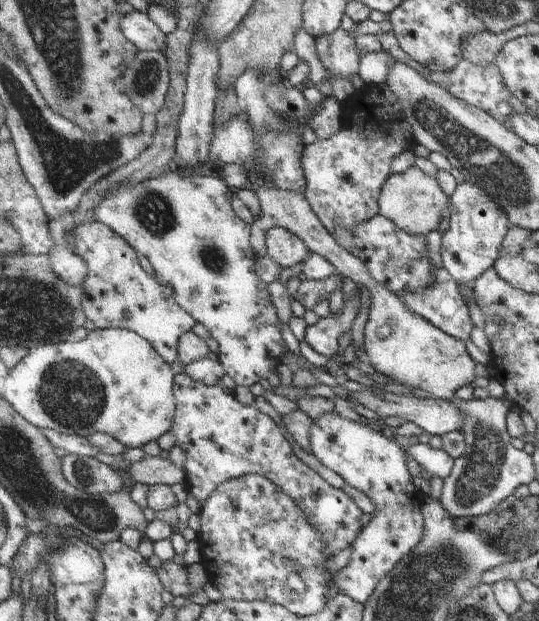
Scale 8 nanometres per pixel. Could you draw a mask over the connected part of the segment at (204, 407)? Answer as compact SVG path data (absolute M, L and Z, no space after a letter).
M184 373L178 374L175 381L176 414L171 431L175 444L182 448L186 457L187 478L182 486L193 507L205 506L213 490L227 480L245 474L261 474L297 502L307 520L323 536L327 554L335 556L354 545L361 534L361 508L342 489L331 486L323 476L297 458L276 419L255 405L241 404L233 391L227 391L221 382L207 386Z

